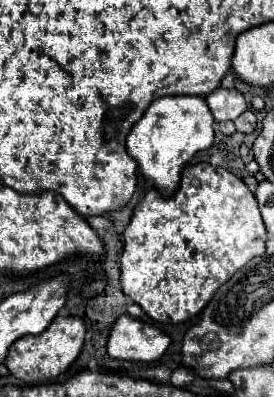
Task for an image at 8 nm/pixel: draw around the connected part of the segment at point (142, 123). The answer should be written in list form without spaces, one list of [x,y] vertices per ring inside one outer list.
[[[165,96],[155,100],[143,118],[131,128],[127,136],[127,154],[137,162],[141,176],[159,190],[163,198],[175,194],[185,164],[201,150],[213,144],[213,116],[205,98],[193,96]]]

